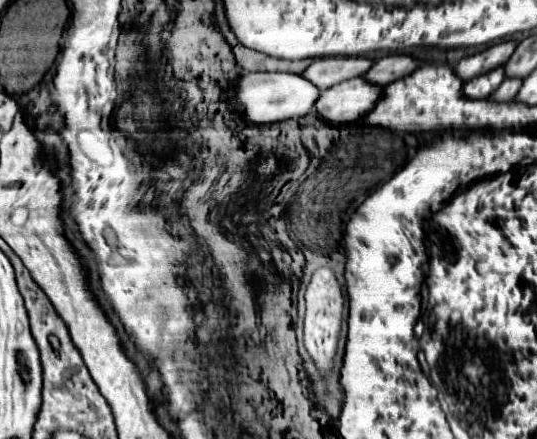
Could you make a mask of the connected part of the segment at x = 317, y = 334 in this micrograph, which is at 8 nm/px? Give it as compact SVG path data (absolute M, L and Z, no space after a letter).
M320 267L308 287L306 287L306 319L304 319L304 345L314 361L318 373L326 379L334 367L334 355L338 347L338 335L342 327L342 311L344 311L344 295L340 283L334 277L334 271L328 267Z

